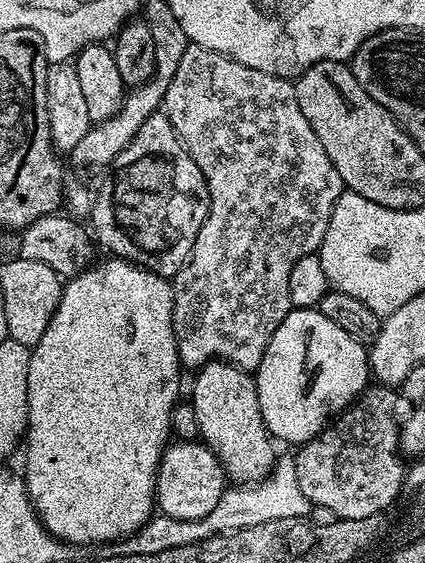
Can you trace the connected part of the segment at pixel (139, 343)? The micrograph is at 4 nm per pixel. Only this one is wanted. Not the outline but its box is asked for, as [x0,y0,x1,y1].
[23,259,183,547]

